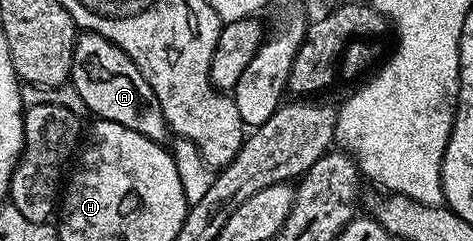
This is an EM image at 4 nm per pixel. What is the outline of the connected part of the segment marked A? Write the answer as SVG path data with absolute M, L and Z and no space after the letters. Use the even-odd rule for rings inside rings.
M82 31L75 34L70 66L69 86L84 101L86 111L94 114L95 120L116 121L124 129L132 129L153 143L167 142L166 118L140 69L112 41L100 37L95 31Z

